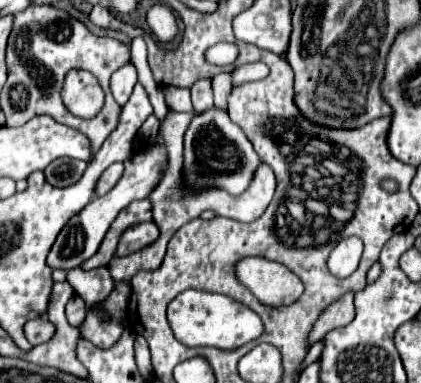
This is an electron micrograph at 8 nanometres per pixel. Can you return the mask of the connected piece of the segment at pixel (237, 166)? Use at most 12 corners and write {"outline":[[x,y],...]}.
{"outline":[[214,107],[184,137],[192,187],[238,195],[260,159]]}

